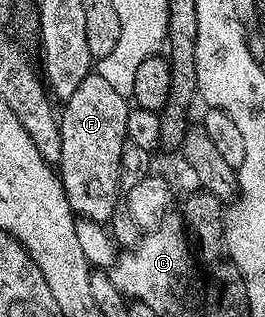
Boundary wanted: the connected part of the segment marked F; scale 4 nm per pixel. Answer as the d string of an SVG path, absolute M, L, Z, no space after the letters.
M92 72L80 82L72 96L65 99L63 106L65 108L61 110L59 117L61 152L58 157L58 174L68 196L70 208L83 219L99 224L107 223L116 208L117 198L118 201L120 198L120 166L123 144L127 140L129 101L113 91L113 87L102 76Z

